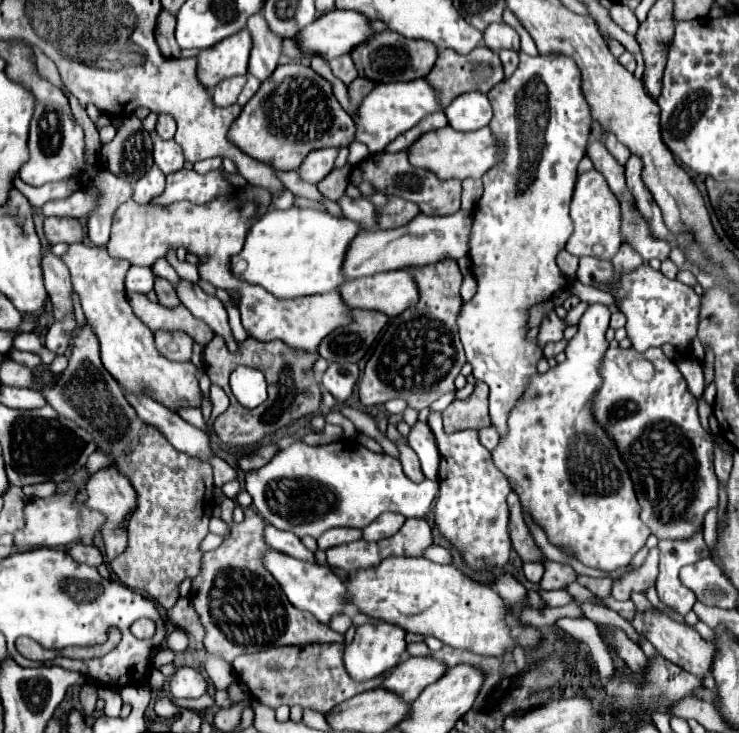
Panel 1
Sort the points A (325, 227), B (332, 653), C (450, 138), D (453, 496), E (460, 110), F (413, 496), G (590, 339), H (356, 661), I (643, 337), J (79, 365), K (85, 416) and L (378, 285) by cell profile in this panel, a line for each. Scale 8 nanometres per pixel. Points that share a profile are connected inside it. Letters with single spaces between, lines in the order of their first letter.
A
B
C
D
E
F
G
H
I
J K
L

